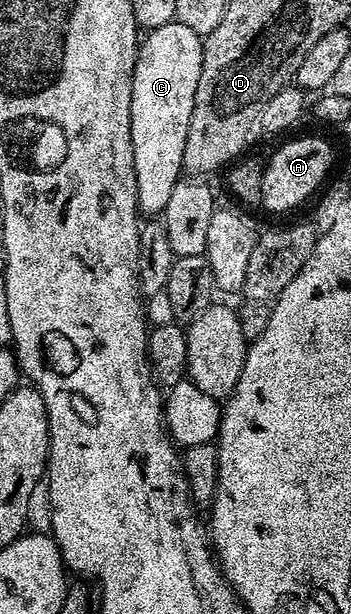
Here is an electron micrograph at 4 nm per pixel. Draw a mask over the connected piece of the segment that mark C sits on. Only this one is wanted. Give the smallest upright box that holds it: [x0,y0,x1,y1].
[132,20,203,216]

